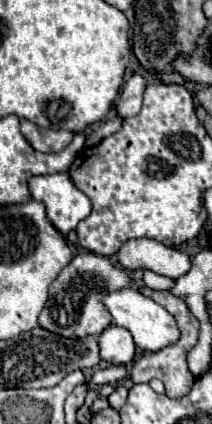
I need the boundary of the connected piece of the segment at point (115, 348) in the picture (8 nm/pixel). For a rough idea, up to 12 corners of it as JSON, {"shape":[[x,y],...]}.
{"shape":[[110,325],[100,333],[100,357],[126,365],[136,345],[130,331]]}

